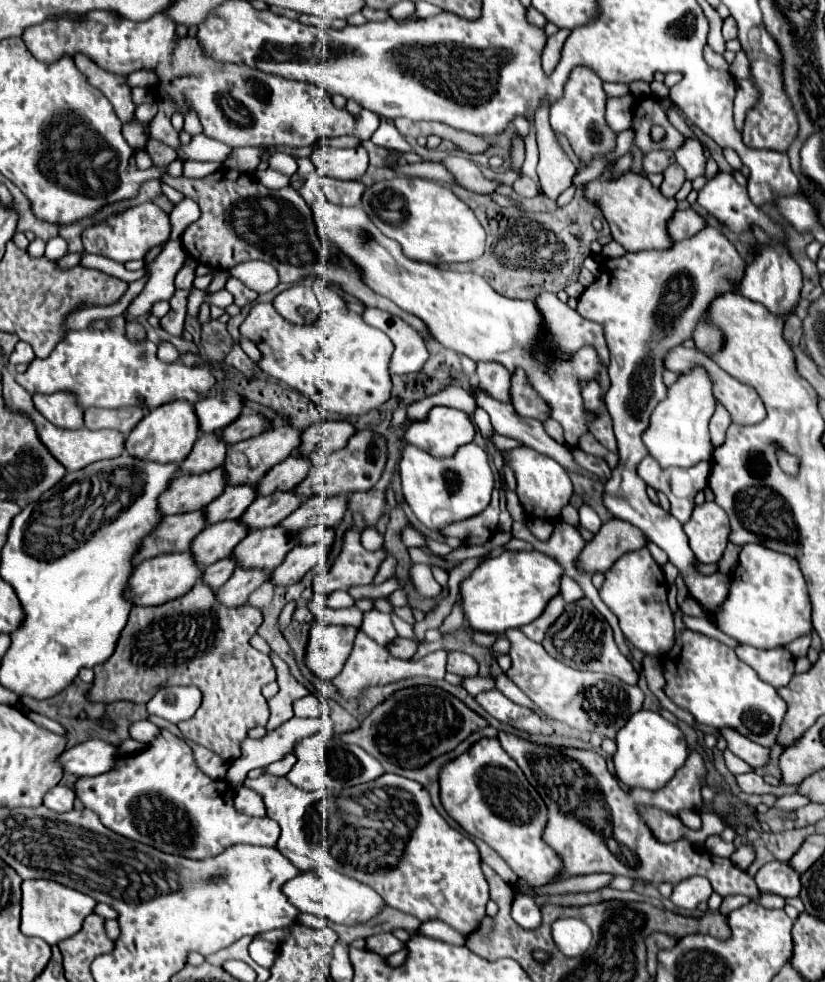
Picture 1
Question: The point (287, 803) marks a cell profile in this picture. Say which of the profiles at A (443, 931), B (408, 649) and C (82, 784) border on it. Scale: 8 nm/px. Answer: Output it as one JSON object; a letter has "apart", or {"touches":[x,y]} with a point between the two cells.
{"A":{"touches":[447,924]},"B":"apart","C":{"touches":[278,827]}}

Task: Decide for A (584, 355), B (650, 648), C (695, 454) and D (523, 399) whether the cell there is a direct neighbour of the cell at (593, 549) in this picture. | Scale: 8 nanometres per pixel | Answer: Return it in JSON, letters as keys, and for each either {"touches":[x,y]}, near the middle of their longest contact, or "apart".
{"A":"apart","B":{"touches":[621,556]},"C":"apart","D":"apart"}

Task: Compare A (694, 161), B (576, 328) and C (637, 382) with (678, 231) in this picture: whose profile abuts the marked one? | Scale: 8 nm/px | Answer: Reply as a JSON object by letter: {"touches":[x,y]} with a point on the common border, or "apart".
{"A":"apart","B":"apart","C":{"touches":[690,236]}}

